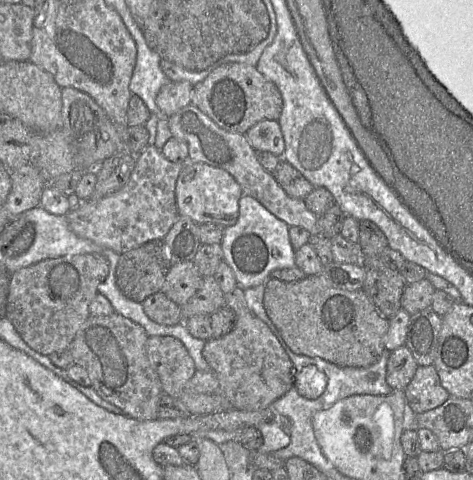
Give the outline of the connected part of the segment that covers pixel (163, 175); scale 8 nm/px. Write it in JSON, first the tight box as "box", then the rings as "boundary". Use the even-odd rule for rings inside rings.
{"box":[66,144,184,254],"boundary":[[[154,144],[148,145],[141,153],[134,155],[135,166],[123,188],[100,200],[81,200],[78,207],[73,207],[66,215],[70,229],[77,236],[112,249],[118,254],[151,240],[163,240],[180,216],[176,204],[175,189],[184,163],[169,161]]]}

